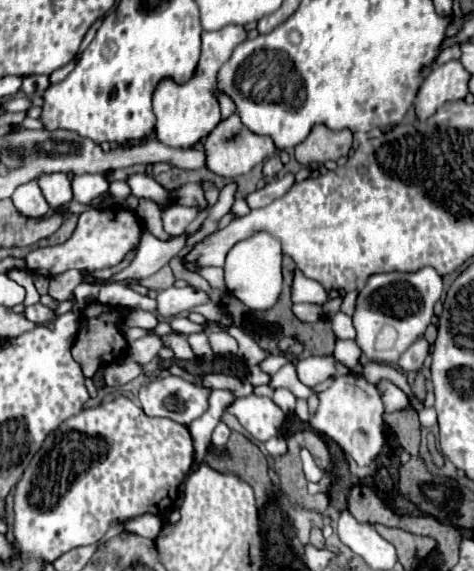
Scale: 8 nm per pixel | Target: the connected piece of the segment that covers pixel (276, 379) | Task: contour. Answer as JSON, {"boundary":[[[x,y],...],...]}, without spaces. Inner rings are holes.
{"boundary":[[[289,363],[289,365],[285,365],[285,367],[281,367],[275,375],[273,375],[273,381],[271,381],[271,387],[283,387],[283,383],[291,383],[289,387],[291,387],[291,391],[295,389],[295,385],[299,385],[299,381],[297,381],[297,375],[295,375],[295,367]]]}

